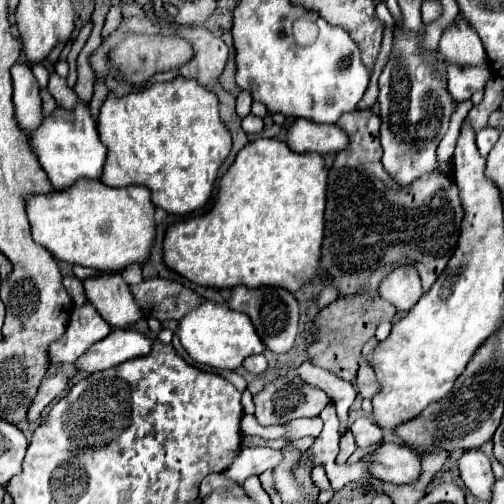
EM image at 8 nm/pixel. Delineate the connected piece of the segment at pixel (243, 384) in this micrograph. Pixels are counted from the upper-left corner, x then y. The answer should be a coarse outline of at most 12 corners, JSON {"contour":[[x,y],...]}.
{"contour":[[213,370],[231,382],[239,392],[247,388],[247,382],[237,372]]}

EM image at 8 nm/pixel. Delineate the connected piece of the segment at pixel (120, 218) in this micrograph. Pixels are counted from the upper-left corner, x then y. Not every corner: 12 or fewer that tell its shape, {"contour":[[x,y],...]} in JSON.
{"contour":[[79,181],[27,195],[59,261],[121,271],[155,239],[149,189]]}

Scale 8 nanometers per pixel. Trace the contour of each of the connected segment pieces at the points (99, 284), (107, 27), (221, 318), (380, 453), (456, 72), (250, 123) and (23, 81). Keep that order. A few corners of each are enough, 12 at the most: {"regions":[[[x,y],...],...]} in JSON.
{"regions":[[[121,273],[83,281],[87,299],[125,329],[141,311]],[[123,3],[113,6],[101,36],[106,38],[122,20]],[[203,301],[179,321],[193,361],[237,369],[263,353],[245,313]],[[381,443],[363,459],[371,477],[395,485],[421,473],[421,457]],[[489,65],[447,67],[451,97],[461,103],[485,87]],[[255,115],[243,119],[245,133],[261,133],[263,119]],[[27,63],[11,67],[17,123],[25,133],[41,125],[37,79]]]}

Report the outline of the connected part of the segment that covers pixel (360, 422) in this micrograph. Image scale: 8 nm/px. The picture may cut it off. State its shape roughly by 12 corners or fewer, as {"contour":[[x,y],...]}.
{"contour":[[367,417],[351,425],[361,449],[383,441],[383,429]]}

